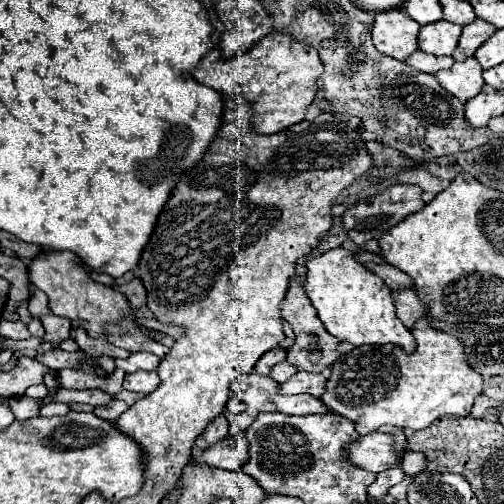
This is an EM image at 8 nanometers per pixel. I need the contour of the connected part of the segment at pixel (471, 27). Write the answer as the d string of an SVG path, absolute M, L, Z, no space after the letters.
M476 19L474 23L468 23L464 25L462 29L462 35L460 35L460 41L458 41L458 47L454 49L452 57L456 61L466 61L468 57L472 57L476 53L476 49L490 39L490 35L494 35L494 27L486 21L480 21Z

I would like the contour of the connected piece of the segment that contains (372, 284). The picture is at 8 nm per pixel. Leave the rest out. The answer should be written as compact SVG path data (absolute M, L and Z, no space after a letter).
M332 249L312 261L308 261L308 275L304 291L312 301L326 331L340 341L360 345L398 345L406 353L414 353L416 341L406 325L396 317L396 309L390 297L390 289L380 277L356 263L354 253L348 249Z

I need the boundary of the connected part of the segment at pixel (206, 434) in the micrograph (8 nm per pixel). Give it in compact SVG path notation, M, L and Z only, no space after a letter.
M218 415L218 417L214 417L212 425L198 435L196 447L198 447L198 449L206 449L206 447L218 443L220 439L224 439L226 435L228 435L228 421L226 421L224 415Z

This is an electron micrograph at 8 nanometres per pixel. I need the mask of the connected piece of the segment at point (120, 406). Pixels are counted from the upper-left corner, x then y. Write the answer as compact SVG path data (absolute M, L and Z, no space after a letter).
M112 399L108 405L102 405L102 407L94 407L94 415L104 419L104 421L114 421L120 417L120 413L124 413L128 405L124 401L118 401L118 399Z

